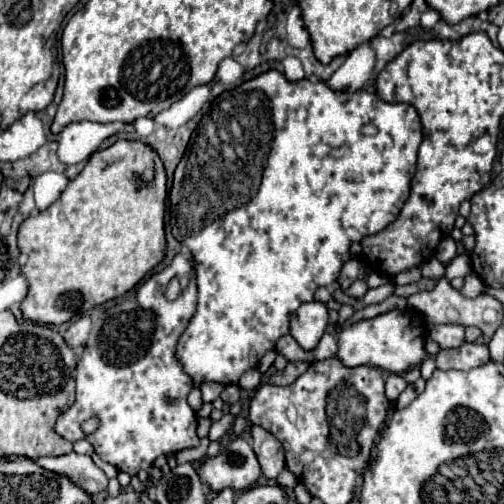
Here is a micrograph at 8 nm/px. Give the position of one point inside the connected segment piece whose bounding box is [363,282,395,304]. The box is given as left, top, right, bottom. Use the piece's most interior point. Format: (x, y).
(378, 294)

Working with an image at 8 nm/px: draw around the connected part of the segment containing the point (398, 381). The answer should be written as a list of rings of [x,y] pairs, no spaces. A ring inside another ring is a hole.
[[[389,374],[387,382],[385,382],[385,394],[387,394],[387,398],[389,398],[391,402],[395,402],[405,388],[407,388],[407,382],[405,382],[403,376],[399,376],[399,374]]]

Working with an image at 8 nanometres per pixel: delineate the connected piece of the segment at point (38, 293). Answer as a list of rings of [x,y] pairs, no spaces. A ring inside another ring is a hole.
[[[117,140],[113,146],[95,152],[83,172],[69,182],[57,202],[37,216],[29,216],[19,228],[19,250],[27,254],[23,272],[29,282],[27,298],[21,304],[23,316],[45,324],[63,324],[85,310],[123,296],[143,280],[165,258],[165,198],[167,178],[159,180],[155,192],[143,192],[155,182],[157,152],[141,140]]]

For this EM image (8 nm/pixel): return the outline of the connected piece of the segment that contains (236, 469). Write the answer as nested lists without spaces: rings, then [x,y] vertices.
[[[245,438],[233,440],[229,448],[215,458],[205,456],[205,460],[195,468],[203,484],[215,494],[221,492],[221,488],[247,490],[261,476],[257,456]]]

